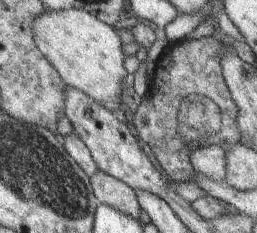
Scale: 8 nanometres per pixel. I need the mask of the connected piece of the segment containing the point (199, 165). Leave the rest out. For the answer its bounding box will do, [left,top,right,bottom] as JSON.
[190,145,226,181]

